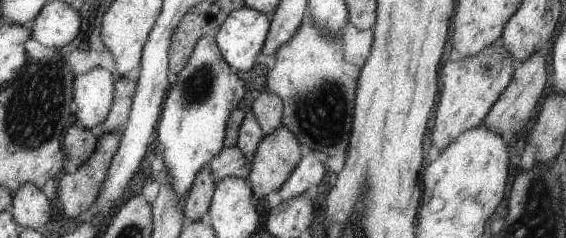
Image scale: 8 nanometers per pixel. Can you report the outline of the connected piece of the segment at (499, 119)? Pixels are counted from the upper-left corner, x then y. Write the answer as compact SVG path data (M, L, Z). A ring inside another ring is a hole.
M535 52L530 59L524 62L514 62L514 78L511 80L507 90L499 96L498 102L491 108L490 114L483 120L483 125L487 129L495 130L496 133L504 135L519 135L530 118L534 116L536 104L542 100L544 88L546 88L546 57L545 52Z

